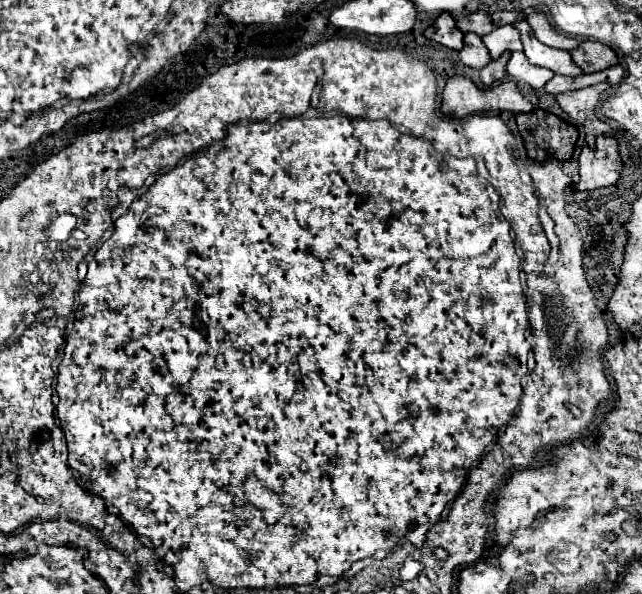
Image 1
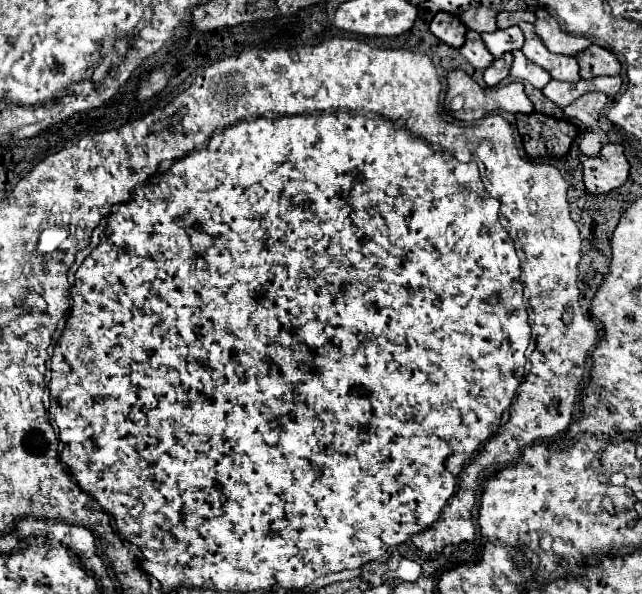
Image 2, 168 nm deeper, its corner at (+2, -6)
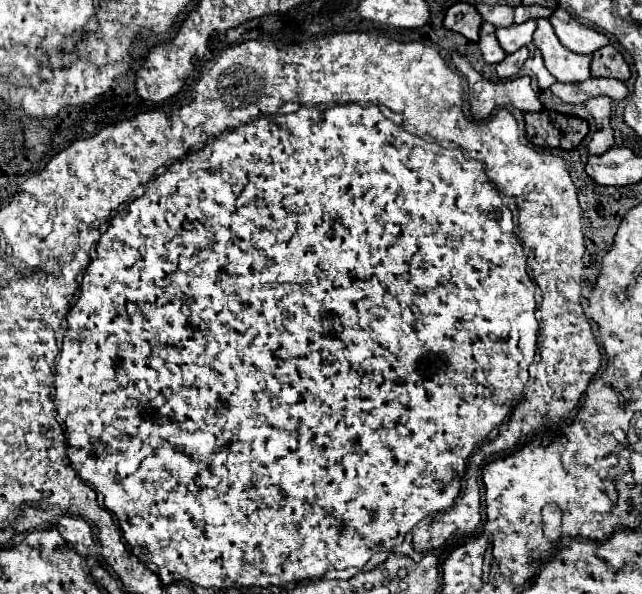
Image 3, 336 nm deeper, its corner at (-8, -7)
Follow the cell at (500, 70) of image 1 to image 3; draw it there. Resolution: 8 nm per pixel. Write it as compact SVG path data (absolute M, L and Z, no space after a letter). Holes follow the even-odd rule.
M526 46L520 48L520 50L516 50L514 54L508 54L508 56L496 66L498 76L500 76L500 78L512 78L512 76L516 76L516 74L520 72L520 68L522 68L522 64L524 64L526 58L528 58L528 48L526 48Z

